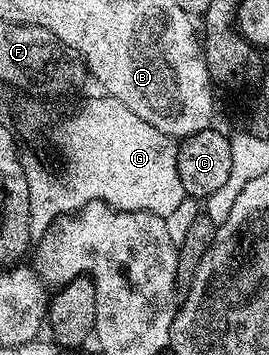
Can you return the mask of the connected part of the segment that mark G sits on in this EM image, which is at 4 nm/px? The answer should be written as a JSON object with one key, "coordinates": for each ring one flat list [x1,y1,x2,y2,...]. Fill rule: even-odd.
{"coordinates":[[109,95,104,101,90,103,84,113,74,119,74,125,62,125,56,137,60,142,60,155,70,164,70,187,60,187,60,183,52,179,50,173,40,171,34,161,33,151,23,152,21,157,28,182,29,223,32,227,49,228,54,221,52,216,74,215,92,201,104,202,117,211,148,211,164,218,179,206,185,196,176,169,177,140,161,133,155,126,148,125,116,97],[70,141,74,143,74,147,68,144]]}

